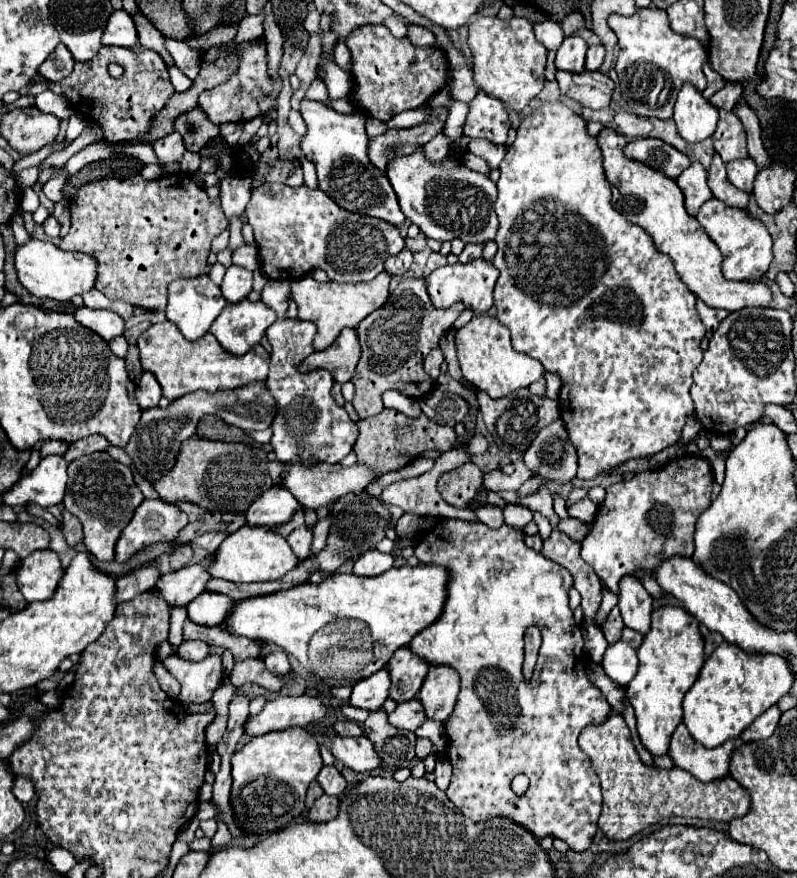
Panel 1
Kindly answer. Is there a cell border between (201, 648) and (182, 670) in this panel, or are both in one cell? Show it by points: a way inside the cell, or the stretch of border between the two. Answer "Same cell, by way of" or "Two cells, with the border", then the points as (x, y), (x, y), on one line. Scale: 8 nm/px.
Two cells, with the border (176, 653), (179, 656), (181, 656), (181, 658), (184, 658), (185, 660), (191, 662), (200, 662), (201, 660), (204, 660), (210, 653)

